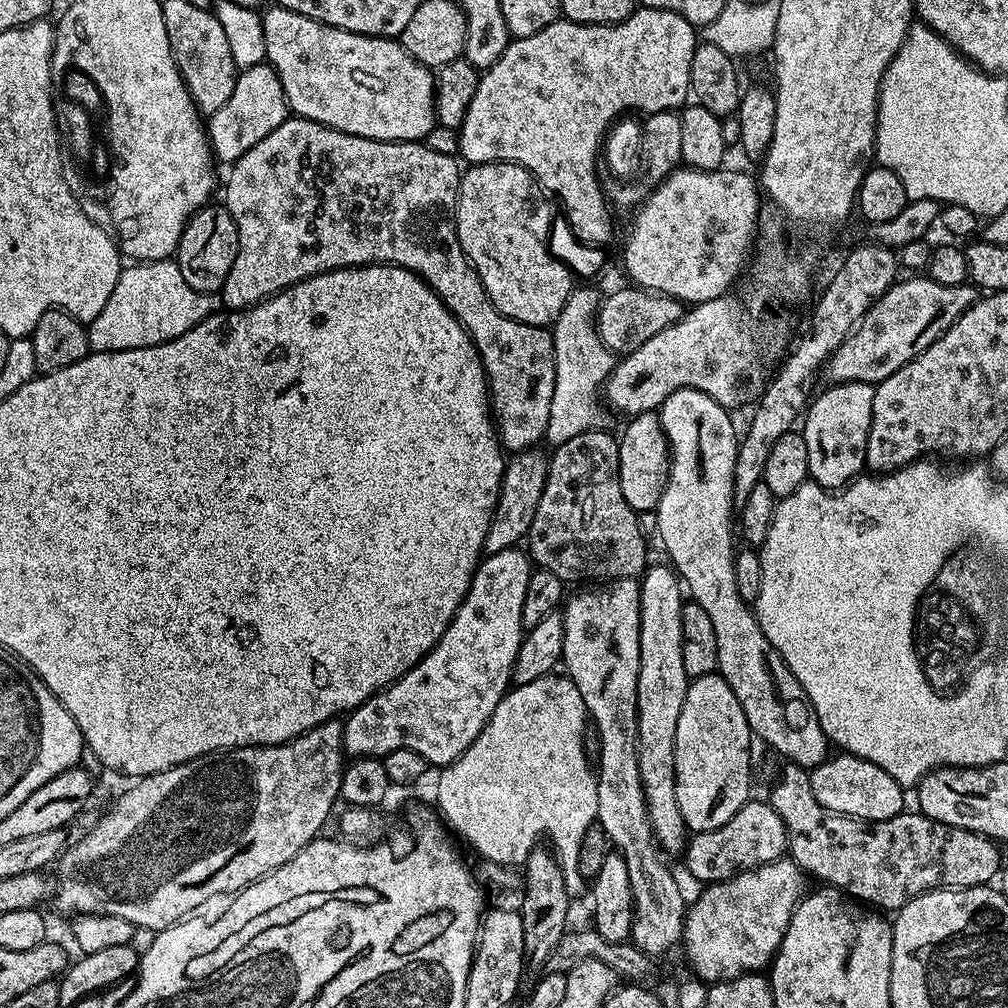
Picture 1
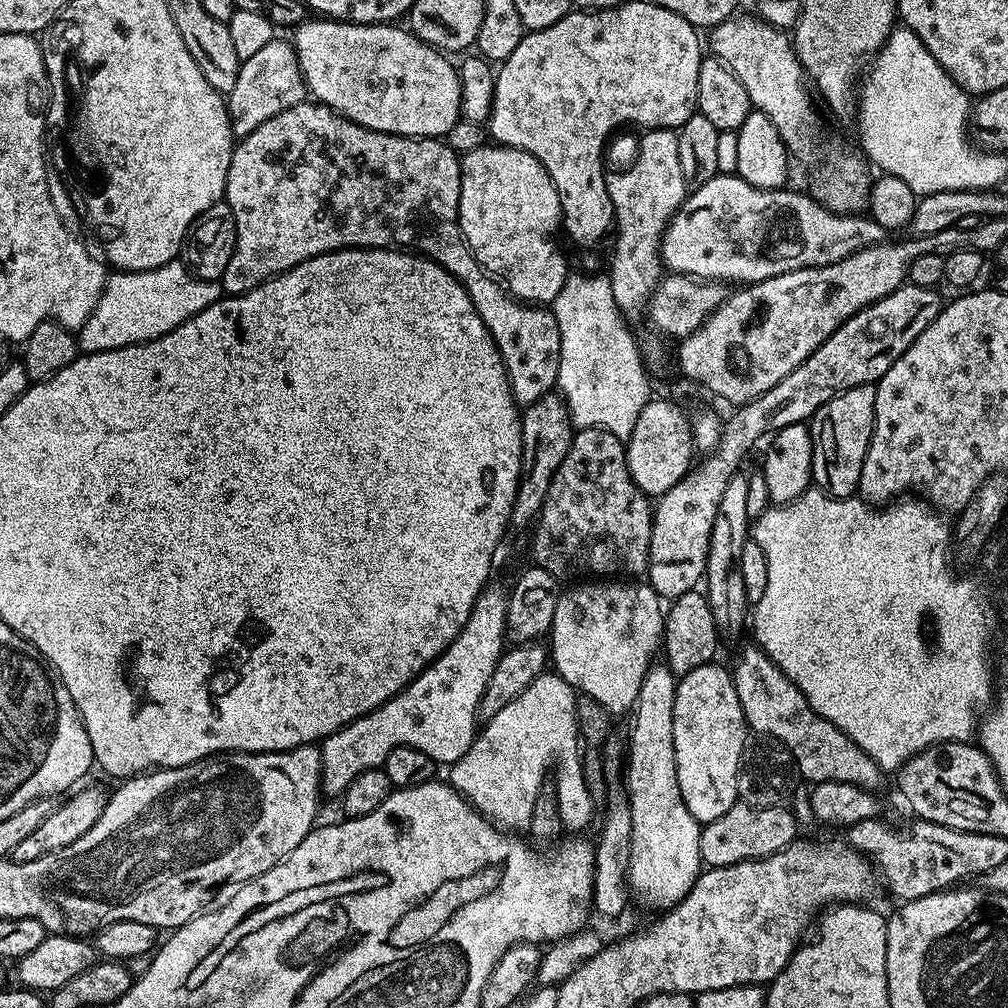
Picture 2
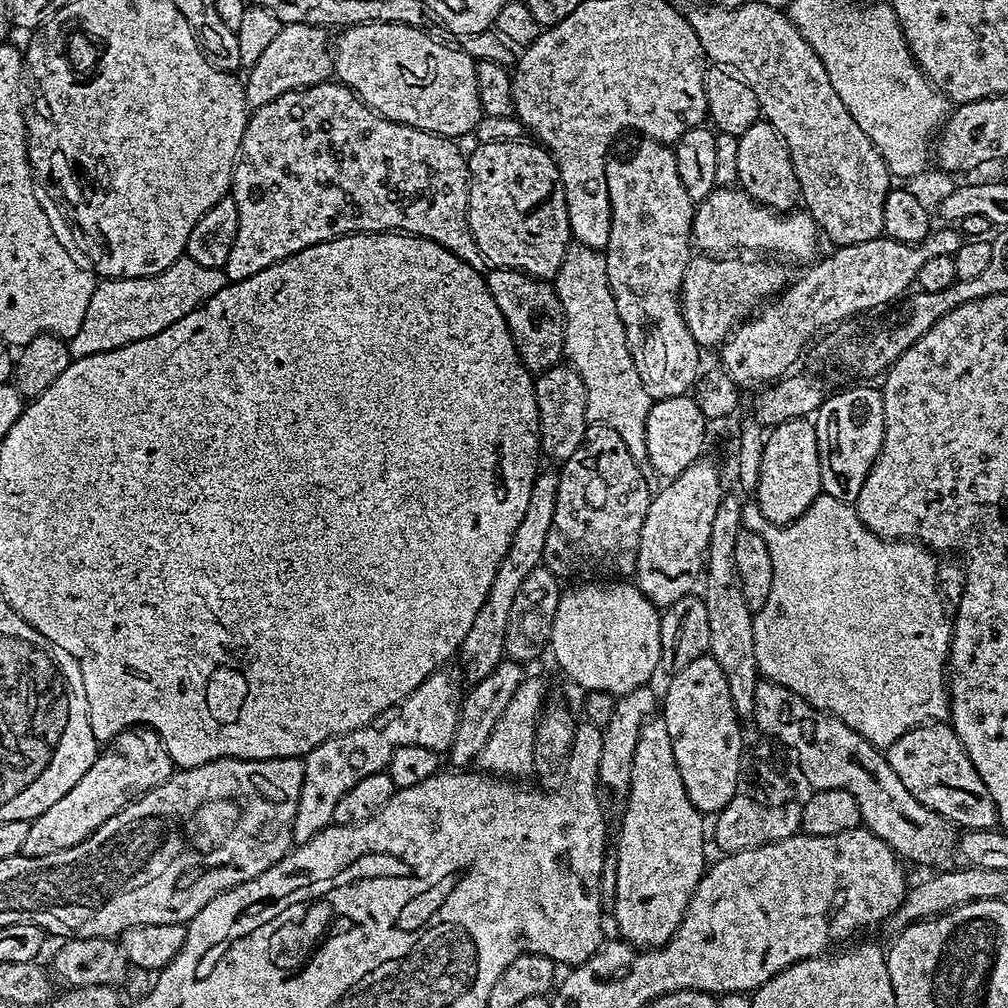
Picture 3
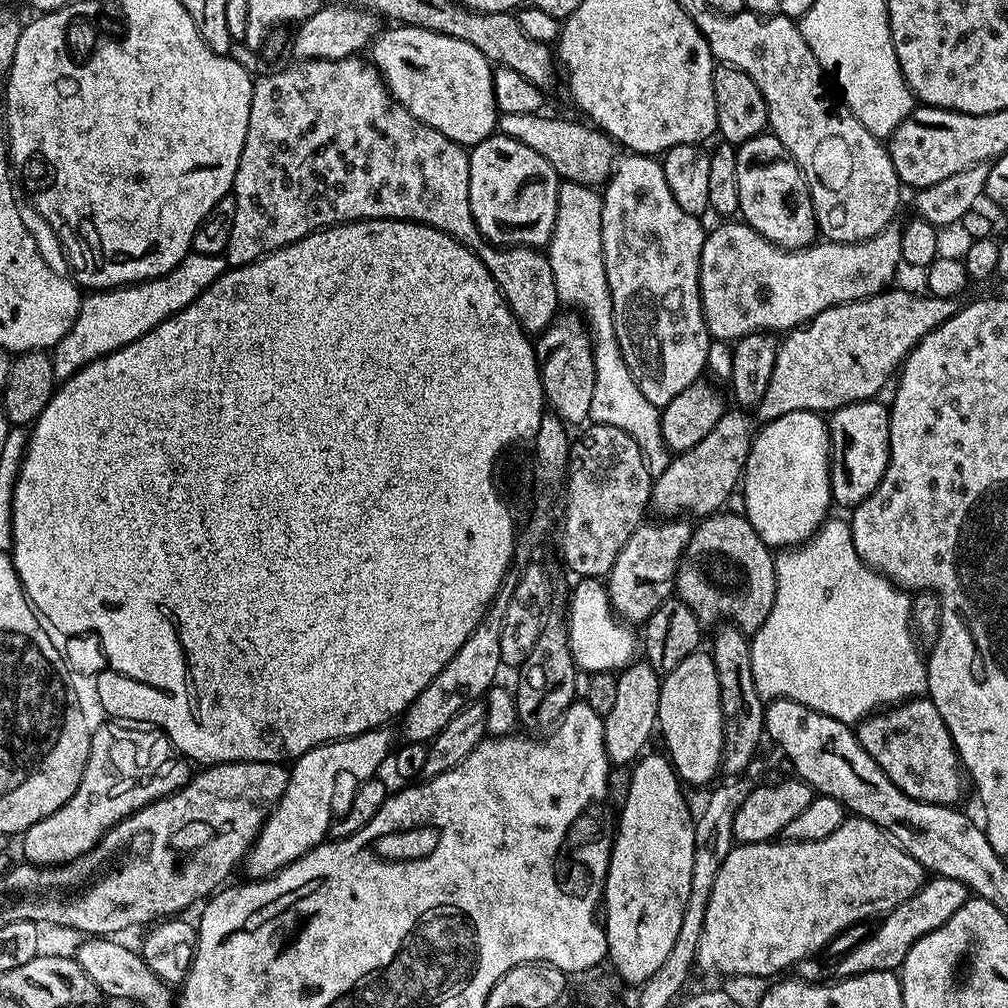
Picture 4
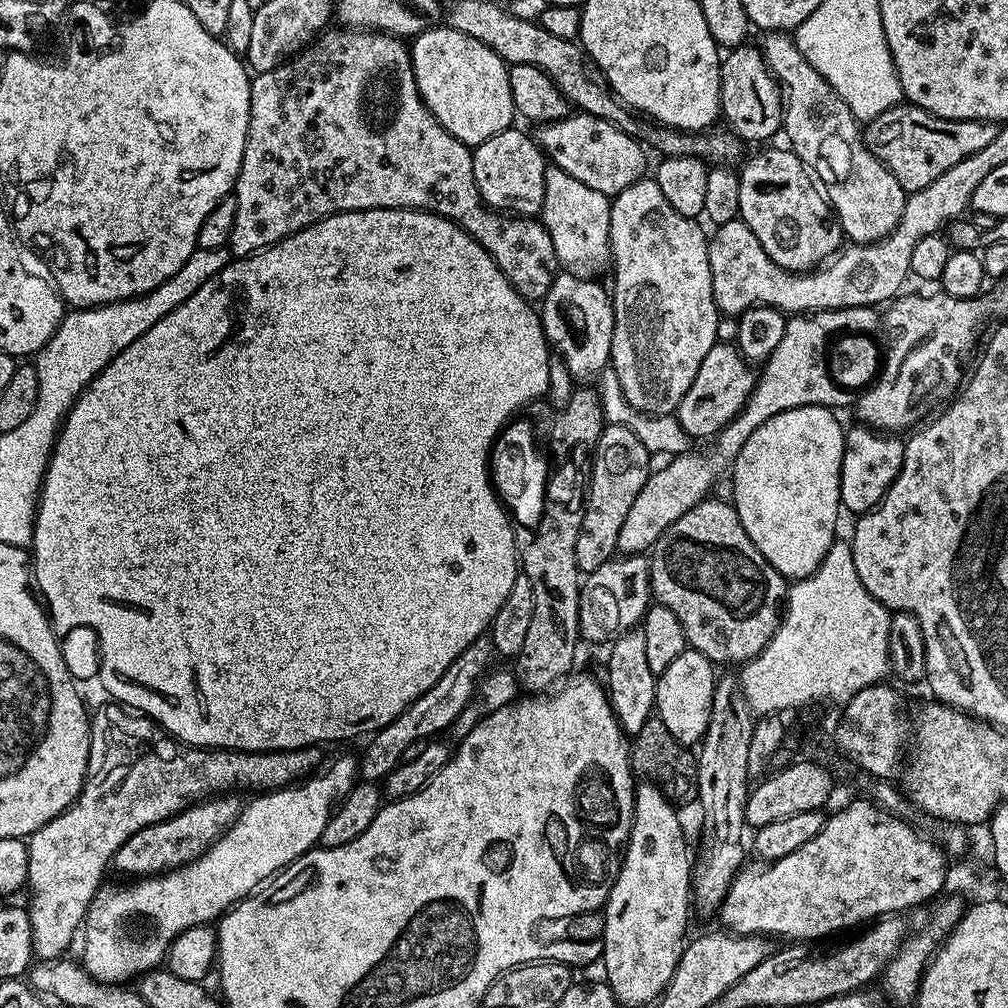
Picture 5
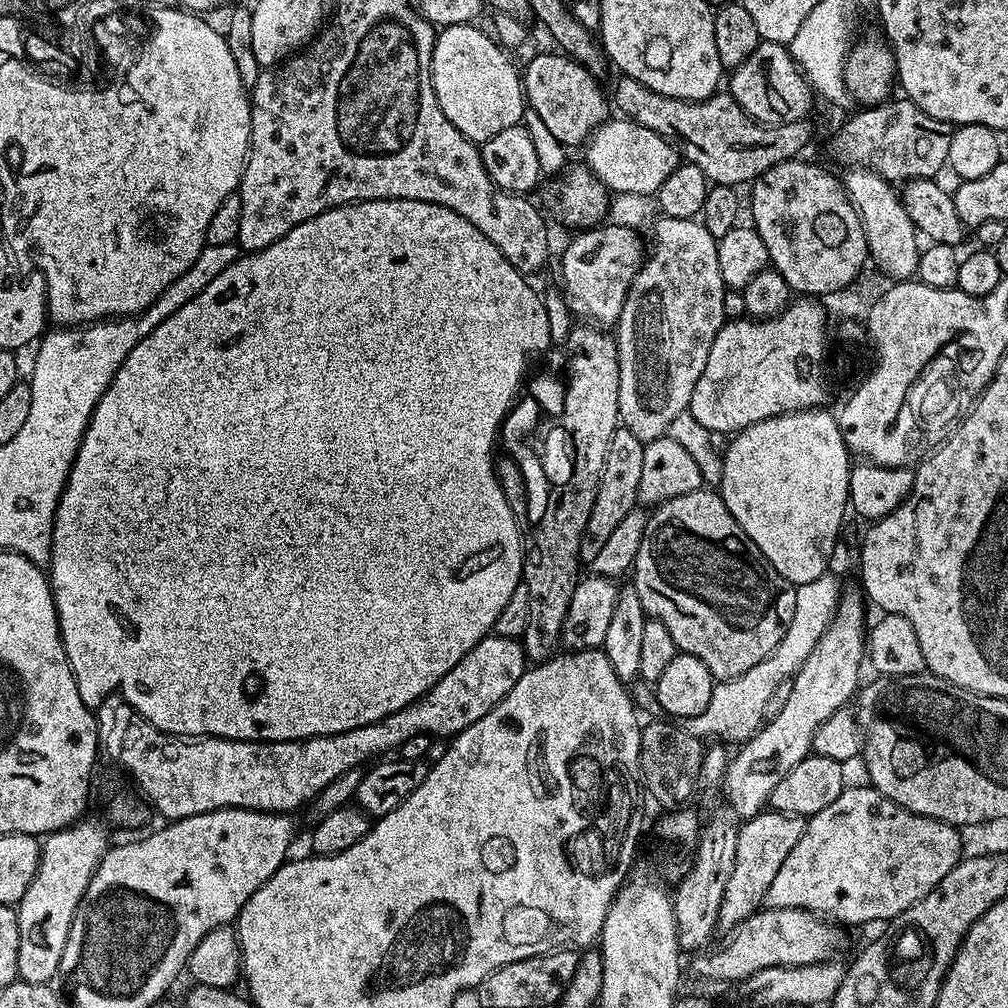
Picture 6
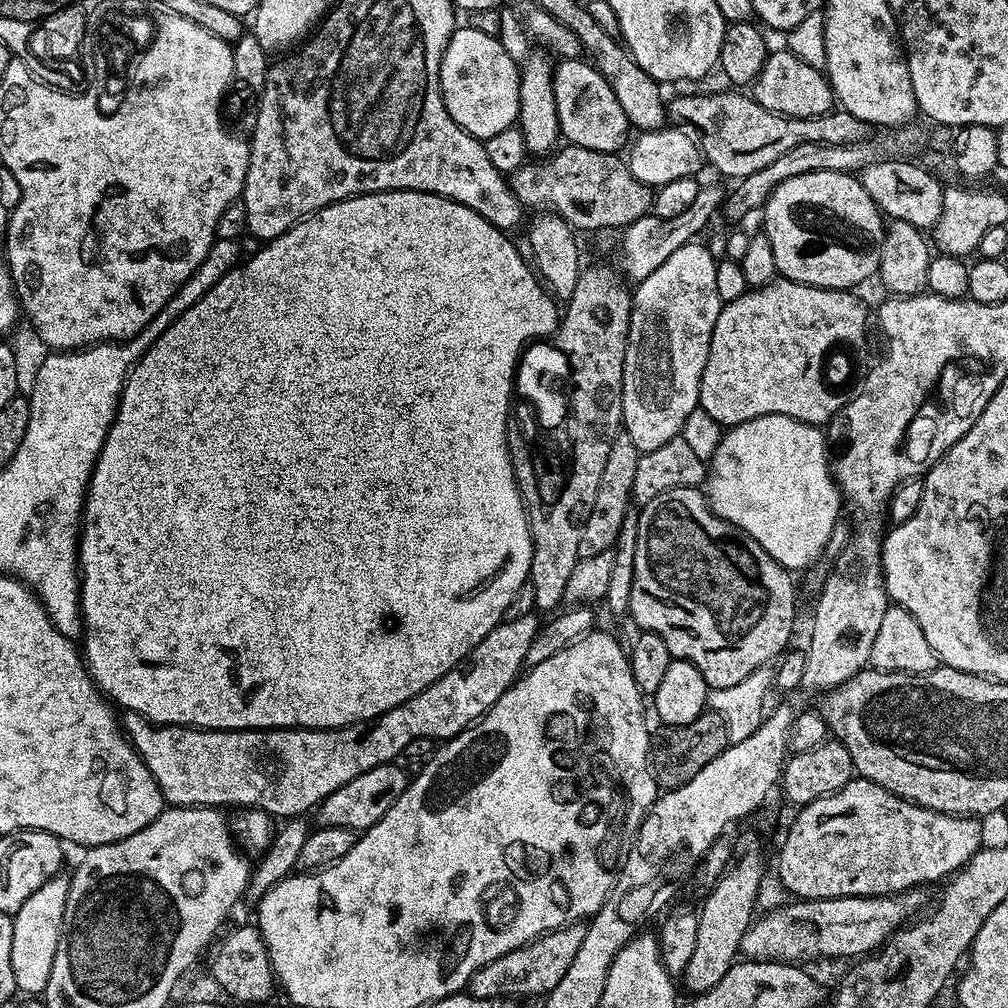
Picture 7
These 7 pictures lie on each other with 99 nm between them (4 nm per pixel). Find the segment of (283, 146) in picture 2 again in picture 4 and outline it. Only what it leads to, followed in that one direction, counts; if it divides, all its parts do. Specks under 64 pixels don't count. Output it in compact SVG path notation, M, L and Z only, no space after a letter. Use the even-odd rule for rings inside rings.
M359 55L347 56L341 60L301 60L292 62L289 68L276 72L273 76L264 76L252 85L252 101L250 102L250 126L246 130L246 142L242 146L242 158L238 162L236 177L232 183L231 195L236 198L236 213L234 214L234 230L230 234L226 259L229 265L239 266L251 264L252 261L276 252L280 248L292 244L295 240L306 238L319 228L326 228L334 224L351 224L353 220L412 220L415 224L429 224L432 228L450 234L462 246L466 246L490 270L494 282L499 286L504 301L524 331L529 334L539 334L552 325L558 315L558 299L556 297L554 271L552 271L547 255L538 248L502 248L492 244L478 230L474 222L474 214L470 210L470 166L468 152L450 138L446 138L438 130L426 126L410 110L406 110L398 103L384 83L380 69L367 59Z

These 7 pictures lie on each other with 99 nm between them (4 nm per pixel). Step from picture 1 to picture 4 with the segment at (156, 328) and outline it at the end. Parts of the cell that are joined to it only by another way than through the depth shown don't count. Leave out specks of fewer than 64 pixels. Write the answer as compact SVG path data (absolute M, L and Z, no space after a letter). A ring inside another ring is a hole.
M191 251L165 276L144 280L140 284L125 284L122 288L89 291L80 301L78 318L74 318L70 330L51 349L52 369L57 381L68 380L99 356L108 356L122 350L122 346L130 346L130 342L138 342L142 334L154 330L154 326L190 306L190 302L199 298L229 267L223 255Z

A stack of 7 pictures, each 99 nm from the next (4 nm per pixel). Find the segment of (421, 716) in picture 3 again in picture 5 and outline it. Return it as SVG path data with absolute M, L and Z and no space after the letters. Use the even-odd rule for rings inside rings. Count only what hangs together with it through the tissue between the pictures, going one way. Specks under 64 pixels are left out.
M355 755L340 756L326 768L286 788L274 788L263 794L253 795L256 797L241 807L238 818L227 832L223 832L220 839L214 841L196 860L155 876L133 879L133 884L124 884L121 888L101 887L88 907L88 915L84 917L82 925L82 965L85 971L104 984L124 986L143 976L145 972L159 969L165 963L170 946L174 938L178 938L178 934L199 924L211 925L219 921L232 905L253 895L280 869L288 867L299 856L305 856L317 847L342 789L357 779L358 760Z

